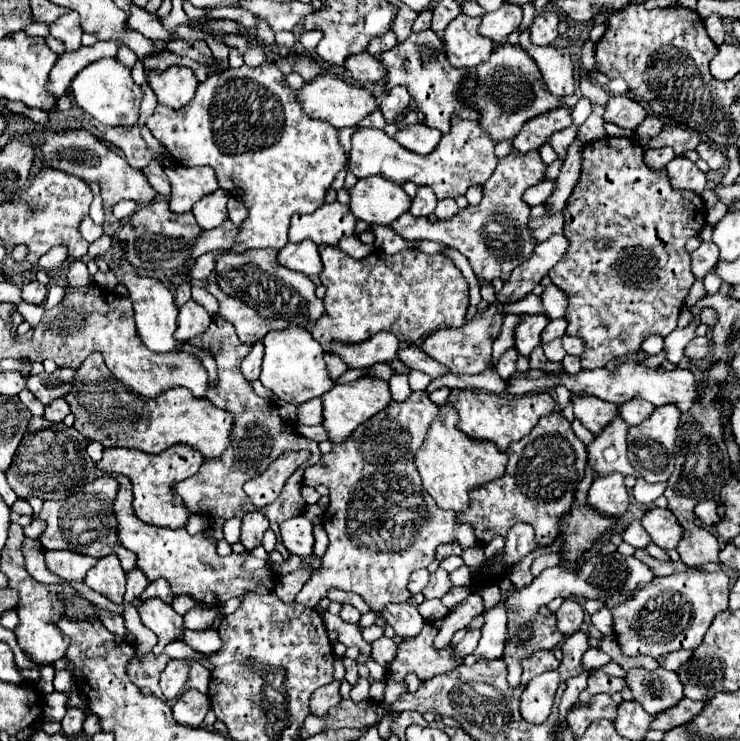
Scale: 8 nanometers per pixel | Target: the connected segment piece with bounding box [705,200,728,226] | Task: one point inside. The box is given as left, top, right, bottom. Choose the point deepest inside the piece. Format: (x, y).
(713, 215)

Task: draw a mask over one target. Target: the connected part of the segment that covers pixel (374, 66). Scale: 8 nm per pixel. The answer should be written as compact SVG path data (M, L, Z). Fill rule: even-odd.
M367 53L351 55L351 59L347 59L347 63L343 67L349 69L353 79L361 81L361 83L385 81L385 77L387 77L387 67L379 59L367 55Z

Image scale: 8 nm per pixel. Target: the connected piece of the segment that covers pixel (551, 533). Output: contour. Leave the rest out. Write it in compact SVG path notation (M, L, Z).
M561 413L541 417L535 429L507 449L507 471L503 477L475 487L469 507L457 513L457 523L473 527L479 545L489 545L495 535L507 537L515 523L529 523L535 529L539 547L551 545L559 537L559 521L571 511L575 489L585 475L587 447L577 439L571 423Z

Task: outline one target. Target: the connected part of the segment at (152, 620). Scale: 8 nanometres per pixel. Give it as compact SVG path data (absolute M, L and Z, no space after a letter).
M161 599L143 601L143 605L139 607L139 615L143 625L157 635L157 645L152 650L154 655L161 655L165 645L183 639L183 617L177 615L173 607L163 603Z

